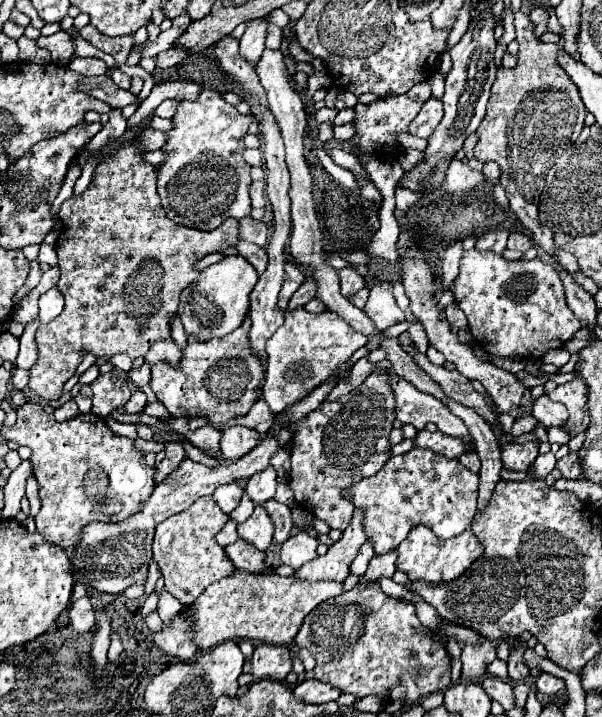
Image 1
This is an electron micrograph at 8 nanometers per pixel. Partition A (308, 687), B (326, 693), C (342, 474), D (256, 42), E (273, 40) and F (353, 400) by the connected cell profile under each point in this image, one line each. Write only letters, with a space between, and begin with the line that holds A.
A B
C F
D
E

